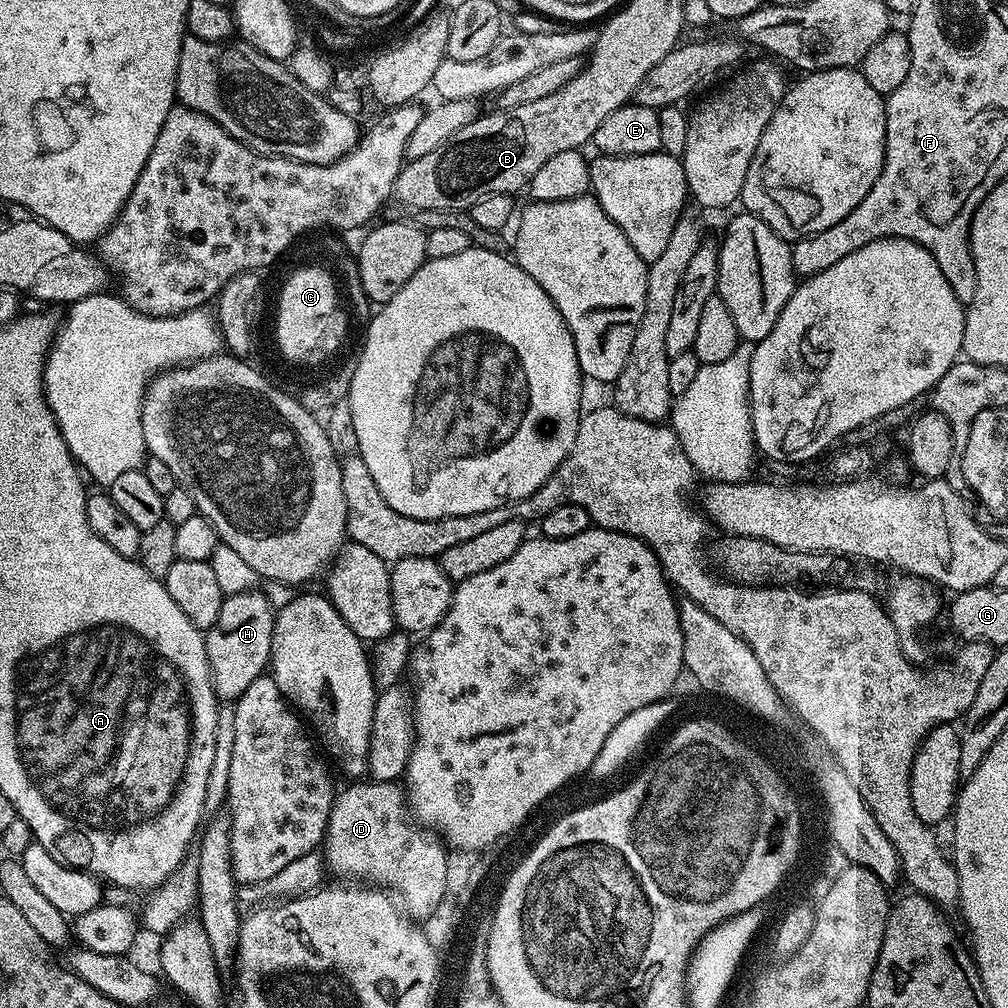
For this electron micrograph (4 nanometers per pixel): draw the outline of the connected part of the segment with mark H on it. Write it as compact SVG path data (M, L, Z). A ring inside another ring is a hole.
M260 590L224 597L218 622L214 622L214 626L207 629L204 638L212 685L221 701L238 701L250 682L265 675L272 659L275 625L274 607L272 608L271 602Z

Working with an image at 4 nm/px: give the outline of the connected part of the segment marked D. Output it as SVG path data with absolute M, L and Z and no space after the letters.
M390 780L367 783L348 788L333 799L322 845L327 871L331 875L333 872L336 878L375 882L395 890L413 917L431 917L447 890L449 853L437 833L414 819L405 789L399 783Z

